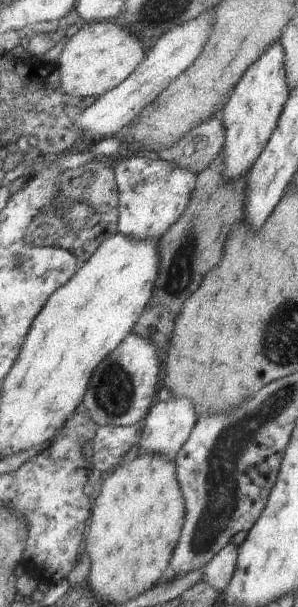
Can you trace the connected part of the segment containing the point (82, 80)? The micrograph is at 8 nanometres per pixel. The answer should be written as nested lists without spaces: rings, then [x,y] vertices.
[[[119,20],[87,22],[73,37],[69,37],[61,57],[55,61],[55,66],[61,71],[61,89],[67,95],[80,98],[105,95],[137,71],[145,61],[146,53],[141,39]]]

